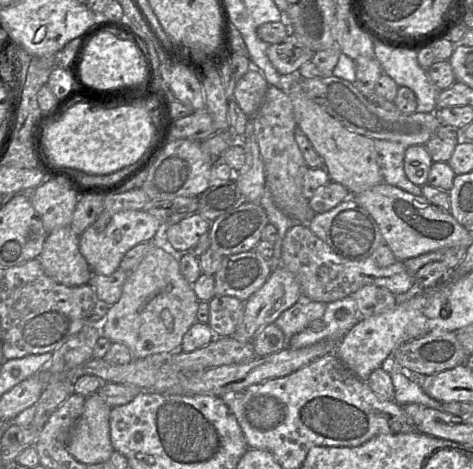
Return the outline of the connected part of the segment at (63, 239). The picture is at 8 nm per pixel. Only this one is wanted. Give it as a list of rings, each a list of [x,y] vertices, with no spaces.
[[[71,226],[48,233],[39,260],[46,275],[59,284],[84,285],[93,274],[79,250],[79,239],[80,235]]]

